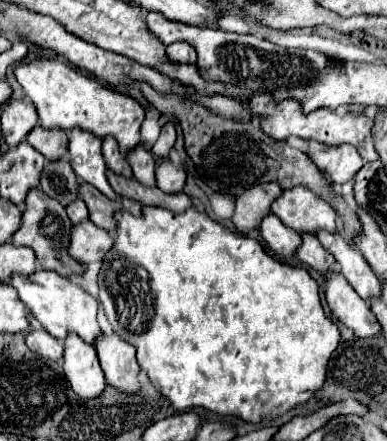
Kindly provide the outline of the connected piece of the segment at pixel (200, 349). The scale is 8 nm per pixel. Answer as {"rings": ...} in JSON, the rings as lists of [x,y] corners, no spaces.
{"rings":[[[143,206],[141,216],[133,216],[127,210],[119,210],[115,212],[115,220],[117,220],[115,244],[105,254],[103,266],[99,272],[99,288],[101,288],[99,298],[103,302],[103,308],[107,312],[107,318],[113,330],[121,338],[125,338],[129,344],[135,346],[139,366],[147,372],[149,380],[153,380],[157,390],[163,396],[167,396],[179,412],[195,406],[203,406],[221,416],[239,416],[245,422],[257,424],[257,422],[273,420],[289,412],[291,408],[305,404],[319,390],[319,386],[323,386],[329,358],[339,344],[339,328],[335,322],[331,322],[325,316],[319,302],[319,286],[305,268],[289,266],[275,260],[263,250],[263,246],[255,238],[231,232],[229,228],[211,220],[205,212],[199,212],[193,206],[181,214],[175,214],[167,208],[157,208],[157,206]]]}

